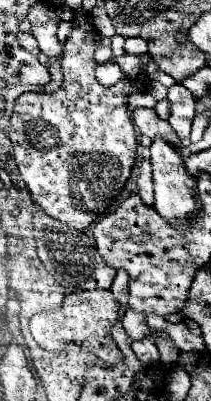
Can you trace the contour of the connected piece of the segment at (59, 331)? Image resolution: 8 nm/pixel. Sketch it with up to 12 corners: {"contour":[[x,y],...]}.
{"contour":[[110,291],[66,293],[60,309],[30,319],[48,351],[88,349],[124,363],[110,337],[118,303]]}

